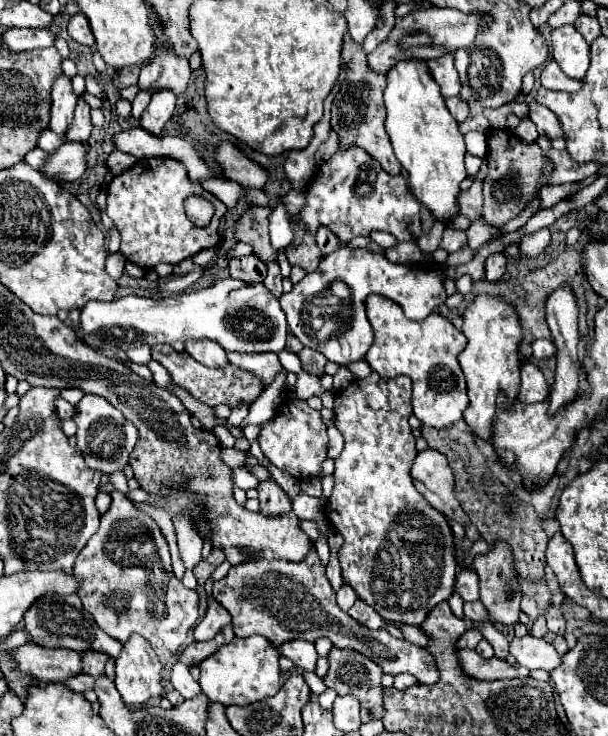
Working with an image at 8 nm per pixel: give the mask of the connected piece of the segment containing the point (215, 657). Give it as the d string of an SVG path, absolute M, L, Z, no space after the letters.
M253 635L247 639L235 637L229 645L219 647L213 655L201 661L199 669L201 669L199 685L203 693L211 701L217 701L223 705L249 705L255 701L263 701L275 695L281 687L279 653L265 637L259 637L259 635Z

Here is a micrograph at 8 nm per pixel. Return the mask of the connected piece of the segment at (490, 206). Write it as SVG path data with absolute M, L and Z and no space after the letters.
M507 127L491 129L487 133L487 145L489 145L489 153L487 153L489 175L483 185L483 197L485 197L483 219L493 227L501 227L509 219L519 215L529 203L529 199L535 197L535 185L539 185L541 181L545 183L549 181L553 163L541 155L541 149L537 143L527 145L519 141L519 137Z

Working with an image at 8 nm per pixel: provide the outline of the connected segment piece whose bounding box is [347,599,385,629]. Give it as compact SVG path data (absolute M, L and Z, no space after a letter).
M361 599L355 601L355 605L353 605L347 613L353 615L355 621L359 621L361 625L365 625L365 627L369 627L369 629L381 629L381 627L385 625L383 619L381 619L381 615L379 615L373 607L369 607L367 603L363 603Z

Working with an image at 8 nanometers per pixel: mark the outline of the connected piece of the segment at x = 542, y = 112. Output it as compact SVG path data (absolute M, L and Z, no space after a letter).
M529 101L529 119L537 125L537 131L549 139L557 139L557 137L563 137L561 133L561 123L557 121L557 115L539 105L537 101Z

